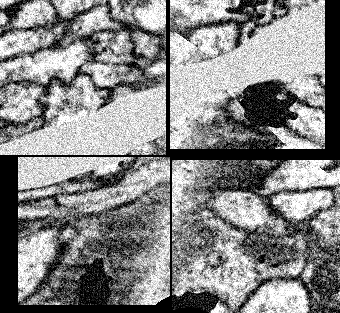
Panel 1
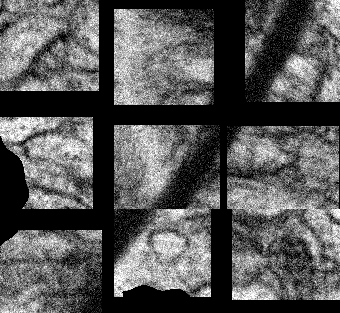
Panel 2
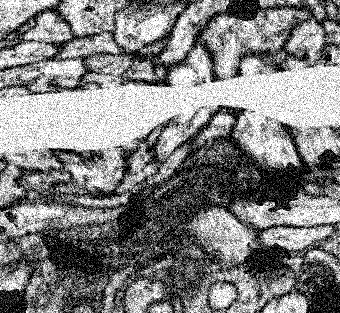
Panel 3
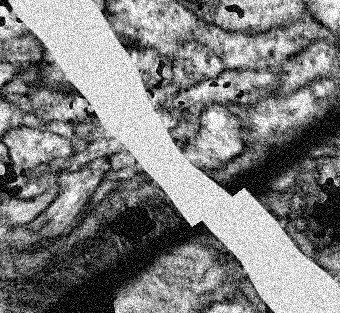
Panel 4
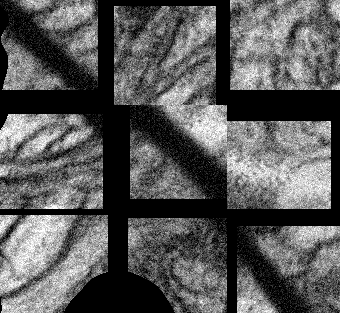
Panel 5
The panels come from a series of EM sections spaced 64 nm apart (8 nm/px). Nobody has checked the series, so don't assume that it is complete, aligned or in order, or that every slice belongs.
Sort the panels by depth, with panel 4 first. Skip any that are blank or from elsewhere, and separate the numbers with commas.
4, 2, 3, 1, 5

